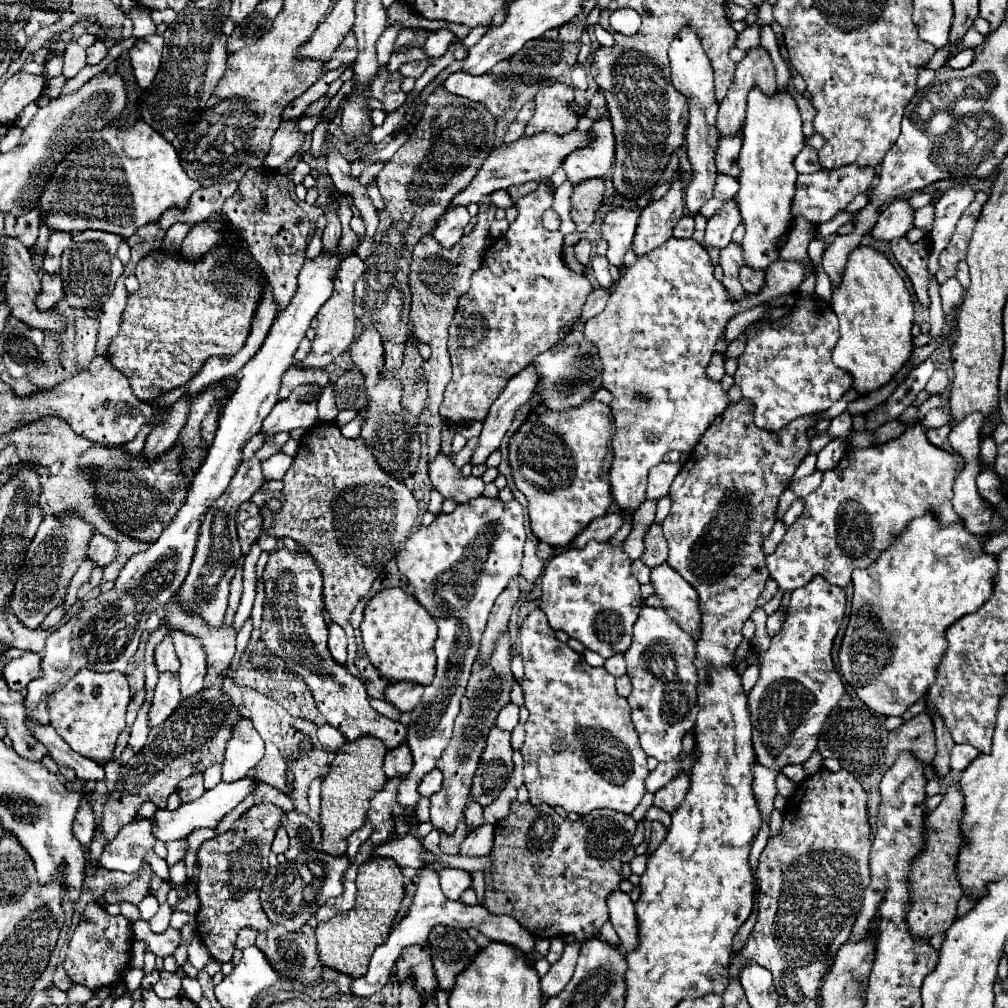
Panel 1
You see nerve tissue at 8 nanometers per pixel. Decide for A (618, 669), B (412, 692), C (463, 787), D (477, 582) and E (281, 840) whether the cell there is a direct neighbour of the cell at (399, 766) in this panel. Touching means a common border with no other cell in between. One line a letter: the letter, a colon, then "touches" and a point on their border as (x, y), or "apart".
A: apart
B: apart
C: apart
D: touches (411, 755)
E: apart

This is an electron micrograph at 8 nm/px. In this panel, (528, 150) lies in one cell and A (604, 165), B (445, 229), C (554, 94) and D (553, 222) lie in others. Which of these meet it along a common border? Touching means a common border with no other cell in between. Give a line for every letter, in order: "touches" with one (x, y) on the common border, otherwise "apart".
A: touches (575, 148)
B: touches (456, 208)
C: touches (548, 132)
D: apart

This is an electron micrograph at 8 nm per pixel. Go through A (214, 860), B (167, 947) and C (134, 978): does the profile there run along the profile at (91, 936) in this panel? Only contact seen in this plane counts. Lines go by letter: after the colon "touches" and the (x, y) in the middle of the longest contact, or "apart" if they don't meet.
A: apart
B: touches (133, 931)
C: touches (124, 973)

